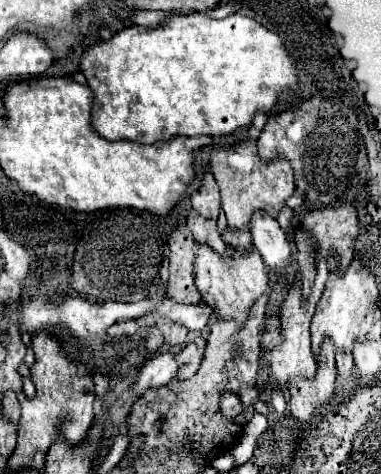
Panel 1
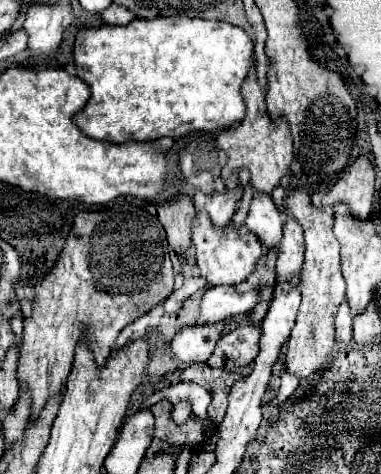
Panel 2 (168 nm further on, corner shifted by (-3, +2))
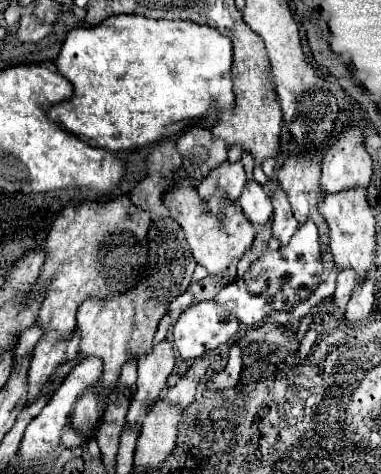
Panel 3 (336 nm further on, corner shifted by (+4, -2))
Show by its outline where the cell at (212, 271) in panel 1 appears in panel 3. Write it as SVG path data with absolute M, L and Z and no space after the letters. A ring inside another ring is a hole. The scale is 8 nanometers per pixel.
M176 184L164 196L164 206L170 210L170 216L182 226L196 262L204 266L208 274L220 274L230 268L230 264L240 260L254 242L256 228L252 228L252 224L244 220L244 214L236 204L216 204L216 200L212 200L212 204L204 208L204 204L200 204L200 198L196 196L196 188L192 188L190 184Z

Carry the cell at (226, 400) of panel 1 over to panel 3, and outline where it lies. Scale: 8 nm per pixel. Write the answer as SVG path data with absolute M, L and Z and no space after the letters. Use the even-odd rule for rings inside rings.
M278 186L274 196L272 196L272 204L274 204L274 216L272 216L272 236L280 240L282 246L288 246L290 238L294 236L294 232L298 230L298 222L292 216L288 198L284 196L284 190Z

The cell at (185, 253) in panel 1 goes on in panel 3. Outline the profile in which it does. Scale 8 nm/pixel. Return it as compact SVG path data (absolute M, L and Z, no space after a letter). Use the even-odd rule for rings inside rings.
M174 140L156 144L152 154L148 156L148 176L130 194L132 204L146 212L152 212L154 218L168 216L168 208L164 206L162 198L166 188L170 188L176 182L174 170L180 164L182 160L176 152Z

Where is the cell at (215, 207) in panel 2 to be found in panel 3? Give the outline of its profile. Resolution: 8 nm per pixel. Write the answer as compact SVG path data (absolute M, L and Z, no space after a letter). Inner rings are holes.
M224 162L210 172L208 178L198 186L198 196L202 202L208 202L214 194L224 194L228 202L236 202L246 186L246 174L242 162Z

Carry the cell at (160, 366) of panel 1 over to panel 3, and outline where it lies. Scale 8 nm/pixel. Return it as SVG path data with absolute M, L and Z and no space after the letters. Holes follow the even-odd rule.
M212 300L200 302L180 314L178 322L172 326L172 344L174 344L176 352L180 354L180 358L196 360L196 358L204 358L208 352L216 350L220 344L230 342L238 334L238 328L240 328L240 324L238 324L236 316L232 316L228 312L228 308L224 308Z

